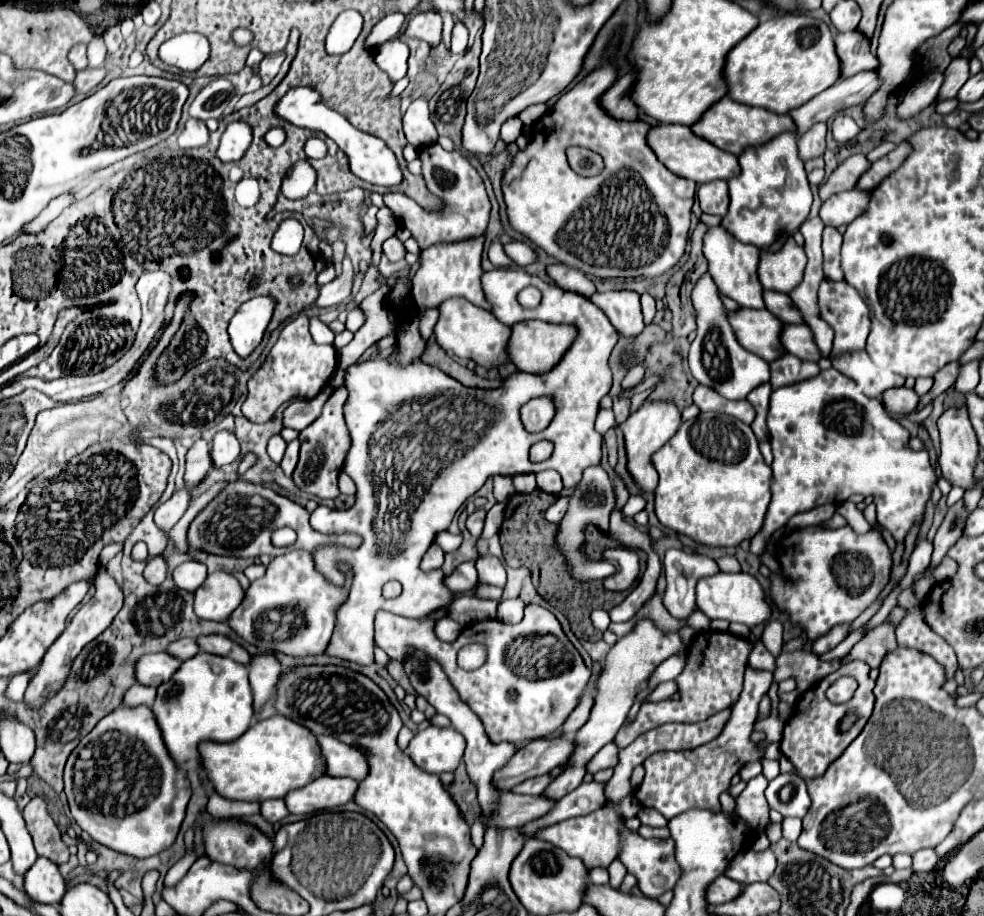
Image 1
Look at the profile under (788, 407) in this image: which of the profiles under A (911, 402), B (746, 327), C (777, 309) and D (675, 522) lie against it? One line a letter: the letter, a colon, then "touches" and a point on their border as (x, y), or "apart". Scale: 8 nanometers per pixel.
A: touches (883, 406)
B: apart
C: apart
D: touches (768, 505)

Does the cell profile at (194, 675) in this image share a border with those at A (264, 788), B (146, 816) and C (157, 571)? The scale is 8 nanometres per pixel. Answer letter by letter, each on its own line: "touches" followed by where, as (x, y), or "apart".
A: touches (220, 741)
B: touches (163, 738)
C: apart

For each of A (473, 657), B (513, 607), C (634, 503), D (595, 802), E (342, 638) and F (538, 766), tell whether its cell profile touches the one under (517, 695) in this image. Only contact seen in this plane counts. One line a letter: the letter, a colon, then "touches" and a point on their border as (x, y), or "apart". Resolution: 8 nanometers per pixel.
A: touches (480, 665)
B: touches (512, 623)
C: apart
D: apart
E: touches (396, 614)
F: touches (536, 739)

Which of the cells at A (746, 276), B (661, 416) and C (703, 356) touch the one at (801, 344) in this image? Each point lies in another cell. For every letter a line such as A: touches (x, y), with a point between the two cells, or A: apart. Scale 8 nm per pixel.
A: apart
B: apart
C: apart

